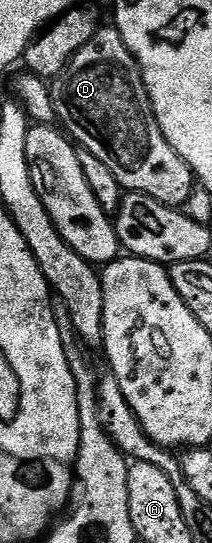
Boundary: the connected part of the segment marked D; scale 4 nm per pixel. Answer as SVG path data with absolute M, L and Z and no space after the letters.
M105 24L97 29L95 36L91 36L91 40L87 40L87 44L83 44L81 51L67 64L65 71L52 79L51 89L53 113L64 133L80 149L91 152L91 156L99 156L104 166L111 168L121 187L129 192L151 196L164 206L184 207L184 202L193 194L193 186L195 190L193 169L181 159L175 148L171 148L171 144L167 144L153 115L153 105L143 84L141 70L116 25Z

